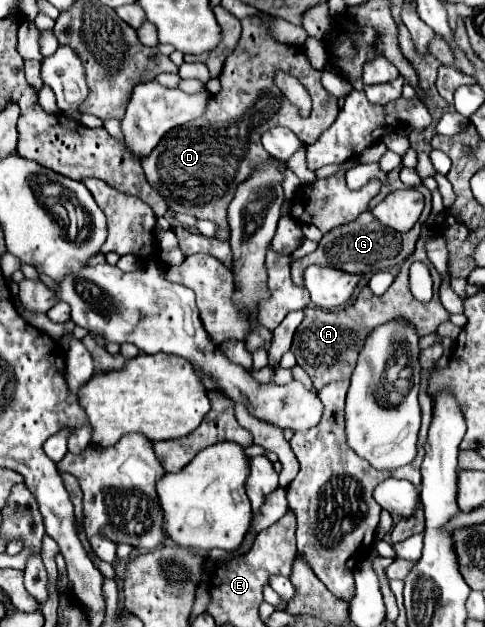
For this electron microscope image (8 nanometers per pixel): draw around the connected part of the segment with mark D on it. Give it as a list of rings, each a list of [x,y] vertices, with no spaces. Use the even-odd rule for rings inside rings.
[[[260,17],[242,19],[242,39],[236,45],[234,53],[225,61],[222,75],[220,75],[220,83],[222,87],[220,93],[212,97],[208,111],[200,119],[188,123],[186,127],[176,127],[174,131],[170,131],[162,139],[162,143],[158,143],[158,147],[150,153],[150,157],[142,159],[142,169],[146,173],[148,183],[162,195],[162,199],[166,199],[168,209],[174,213],[186,213],[186,215],[192,215],[196,219],[208,219],[208,221],[216,223],[216,227],[218,227],[216,239],[226,237],[226,205],[230,203],[236,187],[262,161],[268,159],[268,153],[264,151],[264,147],[260,143],[262,133],[266,129],[284,125],[294,133],[302,133],[304,143],[314,143],[322,135],[322,131],[326,131],[338,117],[338,99],[322,87],[322,71],[318,71],[310,65],[310,61],[306,59],[306,55],[300,47],[294,49],[292,45],[278,43],[270,35],[268,27],[264,25],[264,21]],[[278,71],[286,71],[286,73],[298,77],[298,81],[302,81],[302,85],[310,93],[312,111],[308,117],[298,115],[298,109],[276,87],[274,75]]]

